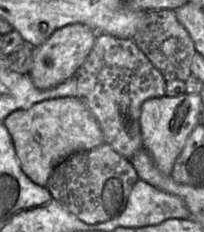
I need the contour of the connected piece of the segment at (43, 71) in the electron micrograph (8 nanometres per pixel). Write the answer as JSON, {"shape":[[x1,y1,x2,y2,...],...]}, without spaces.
{"shape":[[75,23,56,30,42,45,33,48,30,76,40,90,48,90,73,77,90,54,97,33,90,27]]}

